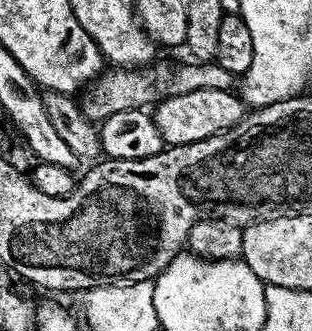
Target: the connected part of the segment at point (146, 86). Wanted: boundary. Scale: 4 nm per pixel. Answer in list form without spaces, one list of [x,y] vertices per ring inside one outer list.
[[[187,60],[181,66],[171,70],[168,66],[149,64],[143,68],[108,68],[101,73],[91,88],[82,94],[84,115],[94,123],[101,123],[105,118],[114,116],[114,112],[139,110],[151,107],[167,94],[185,94],[195,90],[232,90],[237,75],[226,72],[215,60],[199,63]]]

